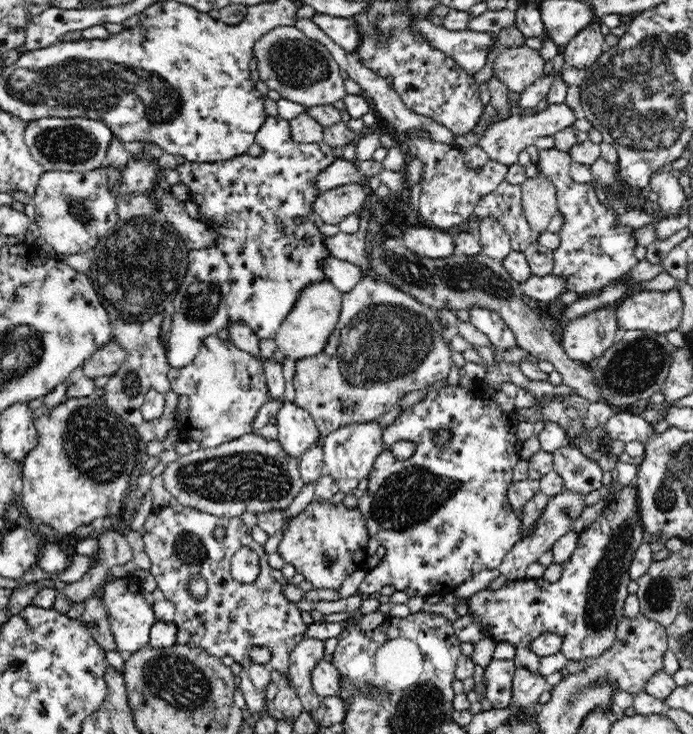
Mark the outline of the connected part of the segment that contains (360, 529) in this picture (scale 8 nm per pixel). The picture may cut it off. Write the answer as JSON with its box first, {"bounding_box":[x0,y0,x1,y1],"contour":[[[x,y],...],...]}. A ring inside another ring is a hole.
{"bounding_box":[277,500,370,591],"contour":[[[313,500],[304,512],[288,520],[277,551],[286,564],[295,566],[296,572],[302,574],[313,589],[339,591],[342,582],[352,572],[368,570],[368,540],[370,534],[360,509],[346,508],[342,503]]]}

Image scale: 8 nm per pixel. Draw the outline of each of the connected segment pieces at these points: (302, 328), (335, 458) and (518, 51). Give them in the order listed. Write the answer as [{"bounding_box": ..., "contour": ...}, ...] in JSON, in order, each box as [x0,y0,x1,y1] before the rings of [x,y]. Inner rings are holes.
[{"bounding_box":[275,281,343,359],"contour":[[[322,281],[304,288],[299,295],[298,302],[290,309],[275,336],[277,348],[286,357],[301,359],[318,354],[328,342],[328,337],[337,325],[341,311],[341,298],[343,292],[339,291],[330,281]]]},{"bounding_box":[321,421,385,495],"contour":[[[377,421],[355,422],[321,437],[324,473],[335,479],[343,494],[350,495],[362,478],[368,478],[377,456],[385,450],[382,432],[384,428]]]},{"bounding_box":[493,46,545,93],"contour":[[[528,46],[508,47],[498,55],[493,66],[496,75],[512,92],[523,93],[544,72],[545,60],[539,50]]]}]

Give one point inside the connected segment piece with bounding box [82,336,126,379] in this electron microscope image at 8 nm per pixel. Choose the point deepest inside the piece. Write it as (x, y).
(105, 361)

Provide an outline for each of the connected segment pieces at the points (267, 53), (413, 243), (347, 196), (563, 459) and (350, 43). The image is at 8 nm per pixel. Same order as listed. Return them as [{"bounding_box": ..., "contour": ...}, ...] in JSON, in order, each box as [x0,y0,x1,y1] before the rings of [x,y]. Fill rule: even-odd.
[{"bounding_box":[253,26,347,108],"contour":[[[280,26],[270,30],[254,46],[253,57],[258,61],[259,78],[269,90],[276,90],[281,98],[298,102],[305,108],[332,104],[347,95],[340,68],[330,51],[312,41],[294,26]]]},{"bounding_box":[402,225,455,258],"contour":[[[414,225],[405,229],[402,241],[412,252],[425,258],[455,255],[453,231]]]},{"bounding_box":[313,182,366,224],"contour":[[[361,182],[350,183],[317,196],[313,212],[328,224],[338,224],[342,218],[358,213],[366,200]]]},{"bounding_box":[553,446,603,497],"contour":[[[561,446],[553,456],[553,470],[563,479],[566,490],[589,497],[592,491],[603,486],[602,469],[588,456],[582,455],[576,446]]]},{"bounding_box":[312,13,360,55],"contour":[[[318,13],[312,16],[312,20],[335,44],[356,55],[360,48],[360,35],[352,18],[332,17]]]}]

